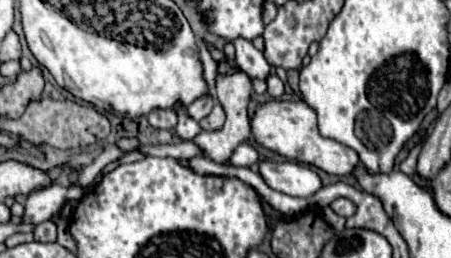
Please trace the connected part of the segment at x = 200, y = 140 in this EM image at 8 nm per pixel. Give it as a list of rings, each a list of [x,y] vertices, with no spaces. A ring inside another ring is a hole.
[[[228,41],[228,43],[222,47],[222,53],[224,53],[226,61],[236,69],[236,73],[230,73],[230,75],[216,73],[216,97],[218,97],[220,105],[224,107],[224,111],[226,111],[226,123],[224,123],[224,127],[222,127],[220,131],[214,131],[214,133],[202,131],[202,133],[194,139],[194,143],[196,143],[198,147],[202,147],[204,157],[208,157],[208,159],[212,159],[212,161],[216,161],[216,163],[226,163],[226,161],[230,159],[232,151],[234,151],[240,143],[244,143],[246,139],[250,139],[248,103],[250,103],[250,95],[252,95],[252,79],[236,65],[236,59],[234,59],[236,49],[234,49],[234,43]]]

